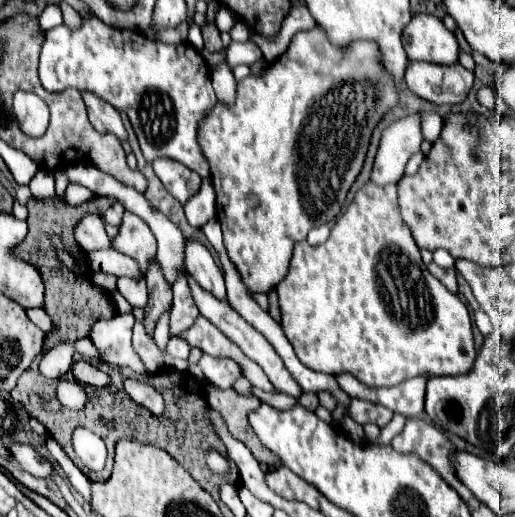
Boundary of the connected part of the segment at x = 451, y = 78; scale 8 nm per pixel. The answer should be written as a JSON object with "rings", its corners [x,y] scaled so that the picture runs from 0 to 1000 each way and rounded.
{"rings":[[[794,120],[786,143],[790,170],[837,197],[837,201],[895,201],[915,166],[918,166],[918,139],[903,135],[895,124],[856,128],[833,120]]]}

